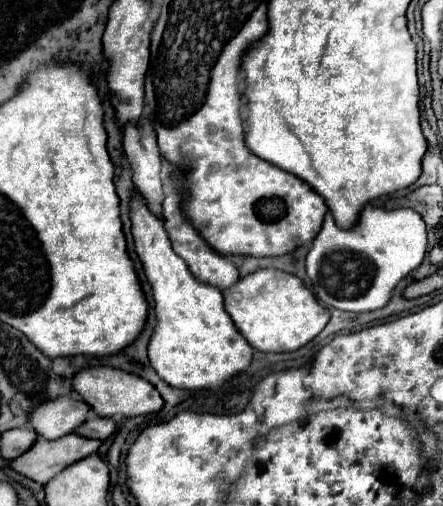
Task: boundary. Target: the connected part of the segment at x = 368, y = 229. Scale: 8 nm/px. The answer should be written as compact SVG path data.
M366 206L360 214L358 226L350 230L342 230L334 224L332 214L328 212L324 218L324 226L320 234L314 238L312 248L306 256L306 272L312 282L312 288L320 302L326 306L346 310L346 312L372 312L384 308L398 282L408 276L414 268L420 266L420 262L426 256L426 224L418 216L418 212L410 208L398 208L398 210L382 210L374 206Z

